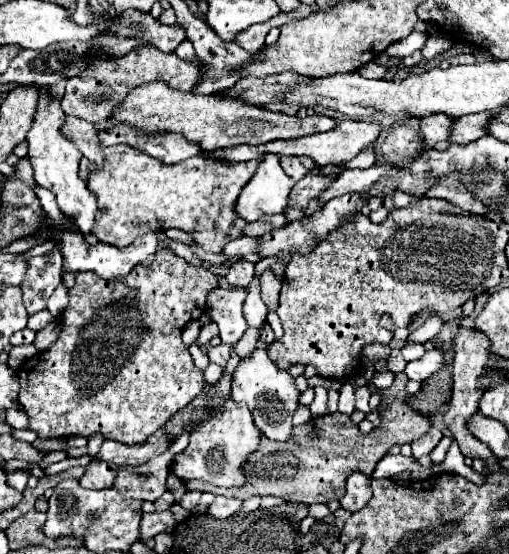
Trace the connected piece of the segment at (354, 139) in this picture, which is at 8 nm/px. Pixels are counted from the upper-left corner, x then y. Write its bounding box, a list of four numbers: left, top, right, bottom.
[209,120,379,166]

